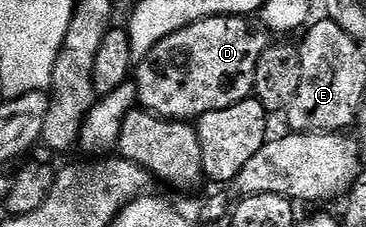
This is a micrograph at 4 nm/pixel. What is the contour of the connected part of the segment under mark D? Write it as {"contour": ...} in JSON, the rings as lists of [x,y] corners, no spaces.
{"contour":[[[210,16],[157,42],[150,54],[138,61],[133,72],[133,80],[141,93],[142,107],[156,116],[164,116],[166,120],[191,122],[213,110],[225,110],[248,99],[255,91],[257,62],[268,46],[269,36],[263,30],[254,32],[247,23],[241,16]]]}

